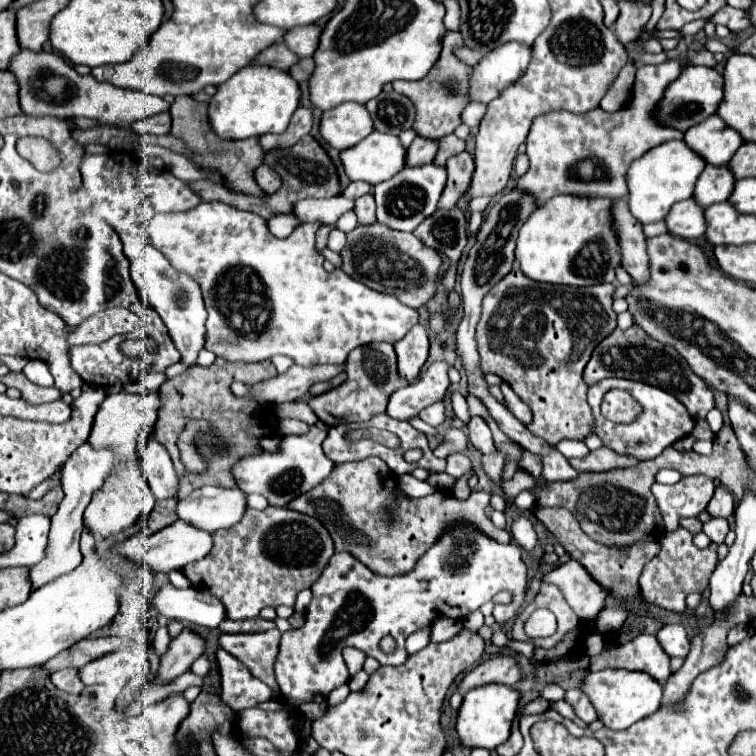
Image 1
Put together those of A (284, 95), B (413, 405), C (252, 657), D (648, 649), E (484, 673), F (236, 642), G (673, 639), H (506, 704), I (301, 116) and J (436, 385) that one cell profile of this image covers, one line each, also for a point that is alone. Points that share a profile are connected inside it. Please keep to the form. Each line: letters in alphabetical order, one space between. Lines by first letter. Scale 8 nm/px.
A
B J
C F
D
E
G
H
I

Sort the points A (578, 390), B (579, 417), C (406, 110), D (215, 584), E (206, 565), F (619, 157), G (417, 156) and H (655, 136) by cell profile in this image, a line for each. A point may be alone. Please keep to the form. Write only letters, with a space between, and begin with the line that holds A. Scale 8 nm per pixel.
A B
C
D E
F H
G

